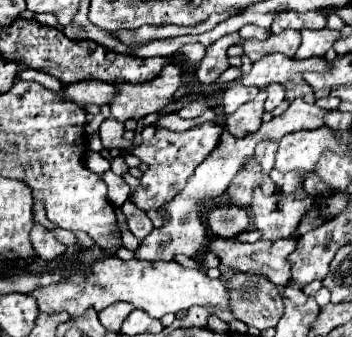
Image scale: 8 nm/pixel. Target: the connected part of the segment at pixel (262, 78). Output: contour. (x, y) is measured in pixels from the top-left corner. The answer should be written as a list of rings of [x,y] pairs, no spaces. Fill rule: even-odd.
[[[269,54],[253,64],[253,70],[243,76],[239,82],[245,86],[267,86],[271,82],[279,82],[287,90],[287,102],[293,102],[295,98],[303,98],[307,102],[315,102],[313,88],[303,80],[303,72],[327,72],[331,68],[331,62],[325,58],[309,58],[309,60],[297,60],[287,58],[283,54]]]

